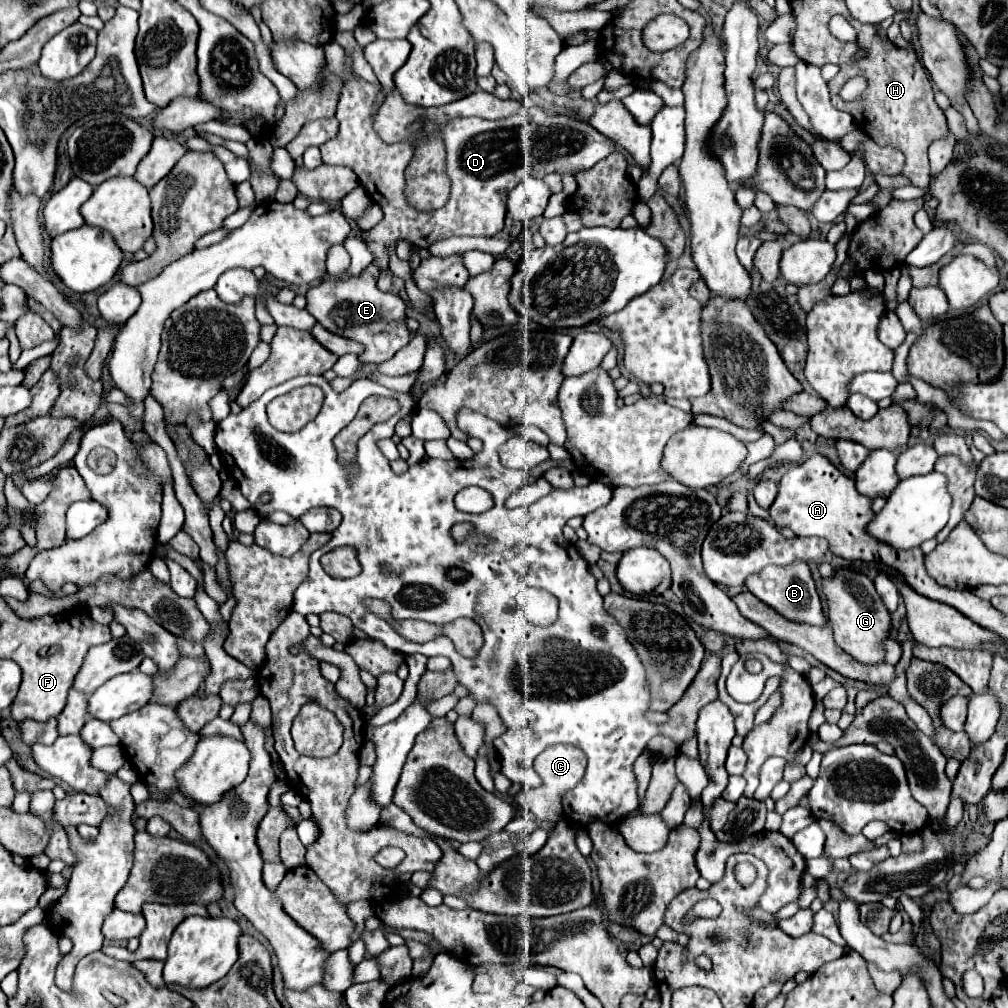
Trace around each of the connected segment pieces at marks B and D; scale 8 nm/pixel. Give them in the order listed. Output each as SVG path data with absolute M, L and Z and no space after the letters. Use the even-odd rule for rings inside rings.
M796 563L792 567L776 567L770 565L762 569L760 573L754 573L746 579L746 589L754 593L760 601L770 605L774 611L784 615L786 619L798 621L798 623L810 623L810 625L824 625L826 615L822 607L822 599L816 591L816 583L812 579L812 571L806 563Z
M356 81L356 83L346 83L336 107L336 117L340 121L340 131L334 139L326 141L324 145L320 145L322 151L322 161L326 165L344 165L350 167L358 179L360 185L368 191L370 199L374 203L378 203L384 211L384 219L372 229L364 233L364 243L368 245L368 249L374 255L374 263L380 269L386 269L388 263L388 253L386 249L390 245L394 245L400 237L410 239L416 247L428 249L430 245L434 245L440 239L448 239L452 235L482 235L482 237L494 237L496 233L500 233L504 229L504 217L506 217L506 201L508 201L508 191L512 191L520 181L524 181L528 175L536 175L536 177L544 177L548 173L560 171L560 173L578 173L584 169L594 167L600 159L612 155L614 143L608 141L608 137L604 137L600 131L592 129L590 123L572 119L568 115L546 115L542 109L532 109L532 119L528 117L528 113L524 115L524 123L522 117L514 115L508 119L496 119L496 121L486 121L480 117L468 117L468 119L456 119L456 121L448 121L446 125L436 125L430 119L418 119L416 123L412 123L412 133L410 139L402 141L402 143L394 143L394 145L386 145L380 141L380 137L374 133L372 129L372 105L378 99L380 93L380 85L372 85L368 81ZM434 133L440 133L446 145L446 175L452 181L452 191L450 191L450 199L442 209L436 211L416 211L404 195L404 187L406 187L406 167L410 165L412 157L414 157L414 145L420 139L426 139Z

